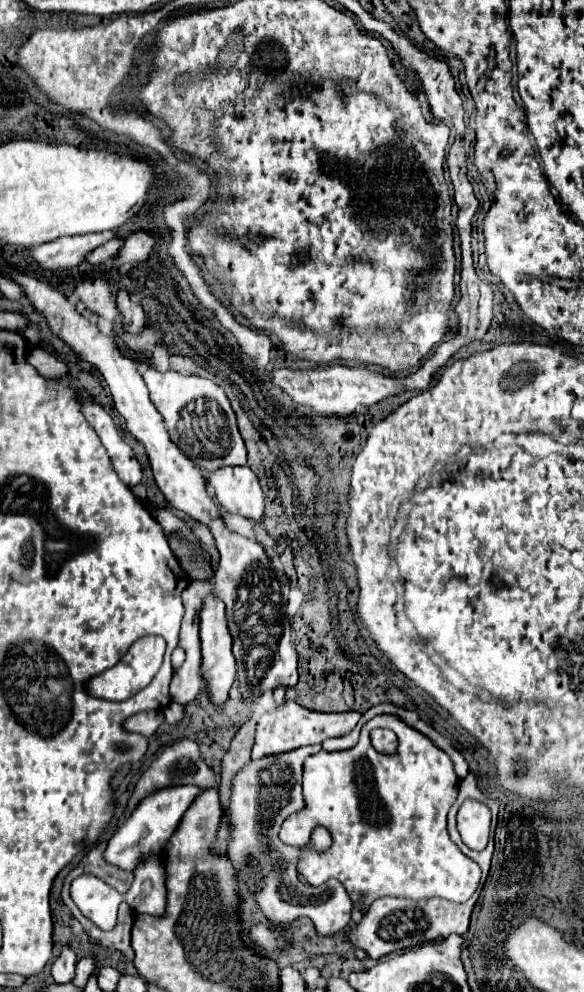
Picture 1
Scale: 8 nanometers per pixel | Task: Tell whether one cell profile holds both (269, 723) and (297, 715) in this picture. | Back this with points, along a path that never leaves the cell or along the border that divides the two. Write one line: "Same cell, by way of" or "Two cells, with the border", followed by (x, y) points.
Same cell, by way of (271, 719)

